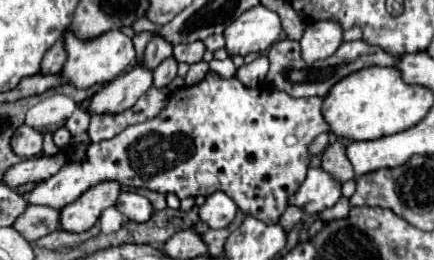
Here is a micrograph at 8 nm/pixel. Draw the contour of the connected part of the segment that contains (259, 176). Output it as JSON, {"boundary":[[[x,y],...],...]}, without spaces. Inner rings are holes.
{"boundary":[[[208,73],[202,83],[174,91],[166,109],[158,117],[130,125],[114,139],[90,143],[86,163],[64,165],[60,173],[38,183],[30,191],[28,201],[30,205],[46,205],[60,211],[78,199],[88,187],[106,179],[114,179],[128,187],[142,187],[164,195],[176,193],[180,199],[196,195],[208,197],[214,191],[224,191],[228,197],[232,197],[232,201],[236,201],[236,207],[244,215],[260,217],[260,221],[268,221],[268,225],[272,225],[272,221],[280,221],[288,195],[296,193],[306,177],[312,159],[308,145],[316,139],[316,135],[324,131],[328,131],[328,123],[322,117],[322,97],[294,99],[268,87],[248,89],[236,77],[222,79],[216,73]],[[198,173],[210,173],[216,179],[216,185],[198,185]]]}

